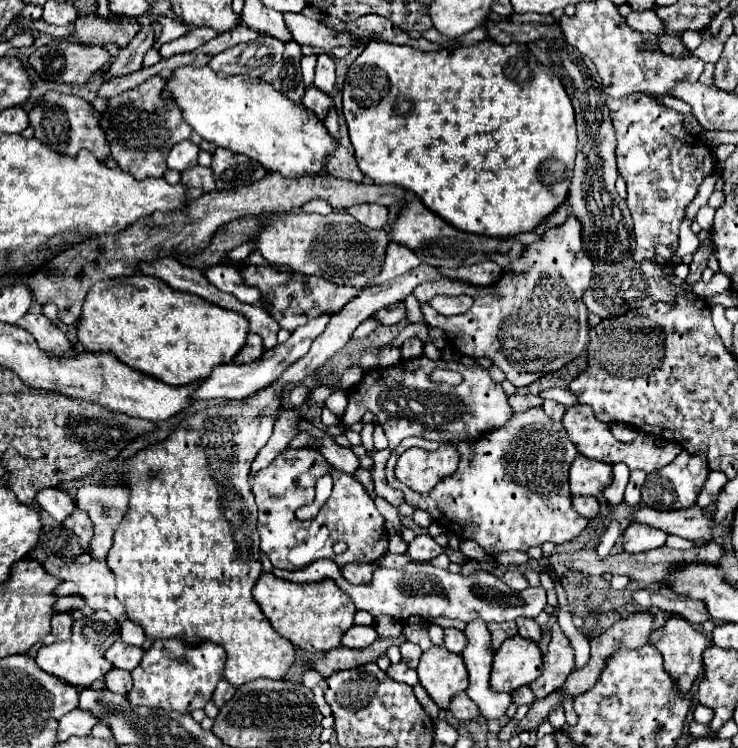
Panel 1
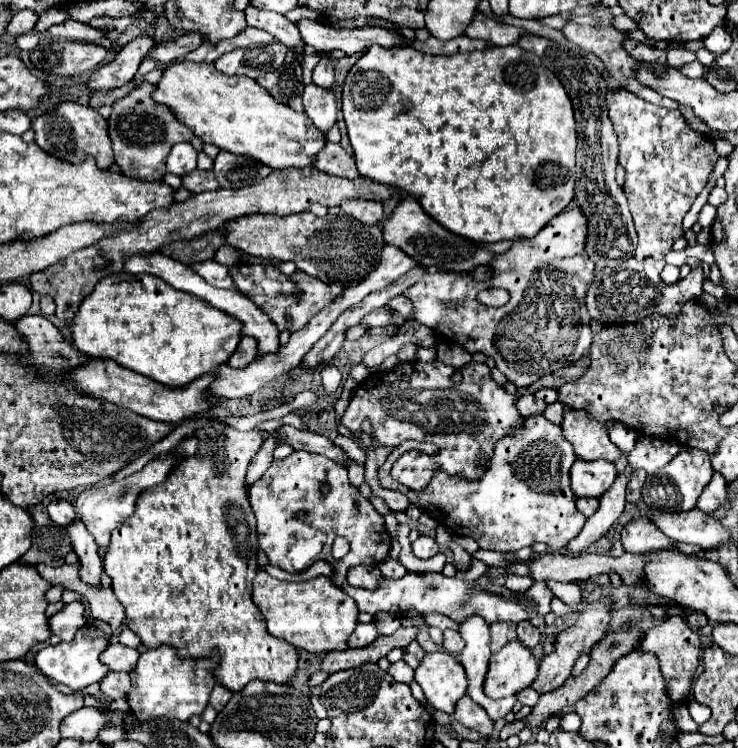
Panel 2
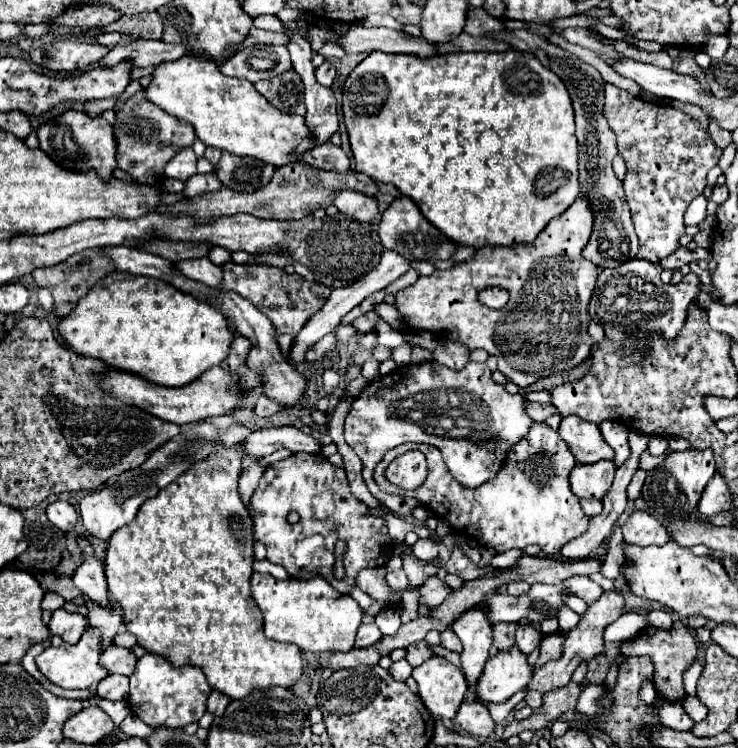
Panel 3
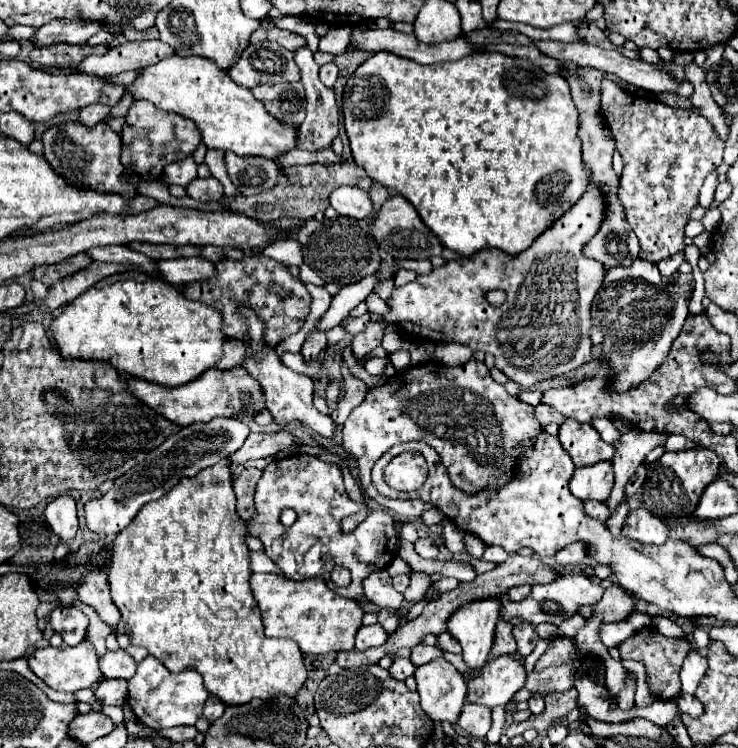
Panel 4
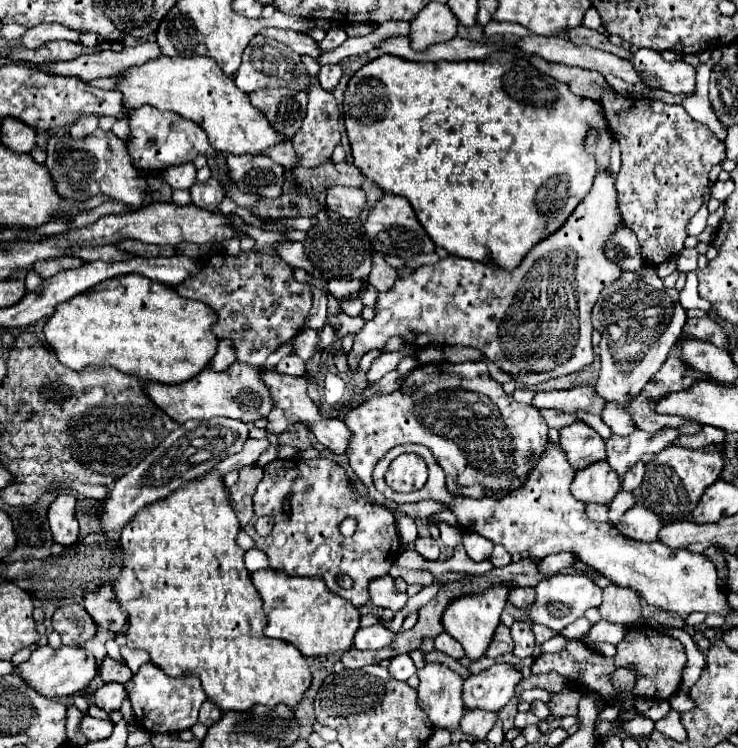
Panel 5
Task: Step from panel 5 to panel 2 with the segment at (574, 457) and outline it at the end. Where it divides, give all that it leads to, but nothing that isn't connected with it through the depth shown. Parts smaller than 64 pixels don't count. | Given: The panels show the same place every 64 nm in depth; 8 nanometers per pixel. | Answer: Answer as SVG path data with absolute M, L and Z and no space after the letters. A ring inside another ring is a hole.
M566 412L562 420L562 434L572 444L580 460L608 460L614 462L620 456L620 450L610 442L604 424L588 420L584 412Z

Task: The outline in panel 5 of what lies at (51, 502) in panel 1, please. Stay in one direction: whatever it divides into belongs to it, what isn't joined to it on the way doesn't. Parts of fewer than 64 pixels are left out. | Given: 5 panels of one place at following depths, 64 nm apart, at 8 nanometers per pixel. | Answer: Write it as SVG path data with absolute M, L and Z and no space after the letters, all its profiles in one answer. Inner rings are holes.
M60 494L48 510L48 522L52 540L62 546L70 546L78 540L78 522L74 518L76 498L72 494Z

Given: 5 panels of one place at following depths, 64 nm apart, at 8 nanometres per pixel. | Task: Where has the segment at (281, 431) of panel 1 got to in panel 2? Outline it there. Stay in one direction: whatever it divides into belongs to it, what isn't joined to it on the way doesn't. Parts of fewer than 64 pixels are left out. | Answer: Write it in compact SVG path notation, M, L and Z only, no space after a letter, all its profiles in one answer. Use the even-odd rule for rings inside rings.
M268 440L268 444L262 446L262 448L256 452L256 456L252 458L252 462L250 462L250 466L248 466L246 478L244 478L246 488L250 488L256 480L260 480L262 474L270 468L270 464L272 464L272 452L274 452L276 446L278 446L276 440Z

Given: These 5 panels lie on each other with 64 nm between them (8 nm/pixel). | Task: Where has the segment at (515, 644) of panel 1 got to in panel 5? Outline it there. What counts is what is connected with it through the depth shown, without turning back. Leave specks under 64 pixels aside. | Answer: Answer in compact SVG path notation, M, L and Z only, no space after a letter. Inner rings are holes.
M494 664L488 670L470 676L464 682L462 700L466 710L496 712L514 696L514 688L522 674L510 664Z

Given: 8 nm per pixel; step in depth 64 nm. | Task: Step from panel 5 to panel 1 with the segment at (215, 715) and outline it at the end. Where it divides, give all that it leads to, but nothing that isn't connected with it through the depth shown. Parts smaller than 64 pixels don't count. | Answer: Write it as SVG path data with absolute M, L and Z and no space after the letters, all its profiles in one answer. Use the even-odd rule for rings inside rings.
M220 680L218 686L216 686L216 690L214 690L212 702L214 702L218 708L222 708L224 702L228 702L228 700L234 696L234 692L236 692L236 688L234 688L232 684L228 684L226 680Z

